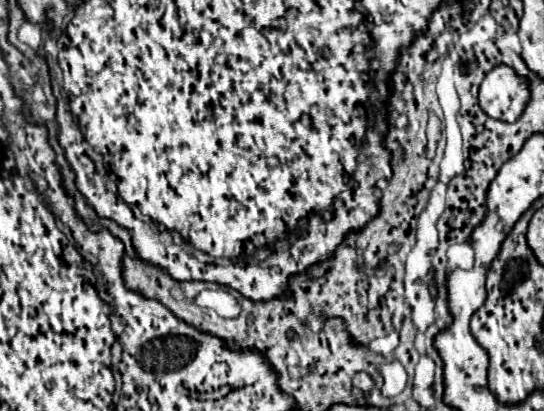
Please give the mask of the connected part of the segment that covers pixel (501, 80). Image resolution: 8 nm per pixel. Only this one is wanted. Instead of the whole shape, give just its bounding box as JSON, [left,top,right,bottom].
[480,67,528,121]

